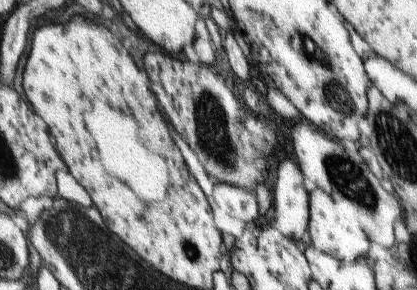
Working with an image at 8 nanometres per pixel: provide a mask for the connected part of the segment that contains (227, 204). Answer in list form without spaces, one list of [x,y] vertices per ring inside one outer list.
[[[216,181],[212,195],[215,203],[223,211],[227,211],[228,215],[241,219],[243,223],[258,221],[258,217],[262,214],[257,195],[252,195],[249,190]]]

